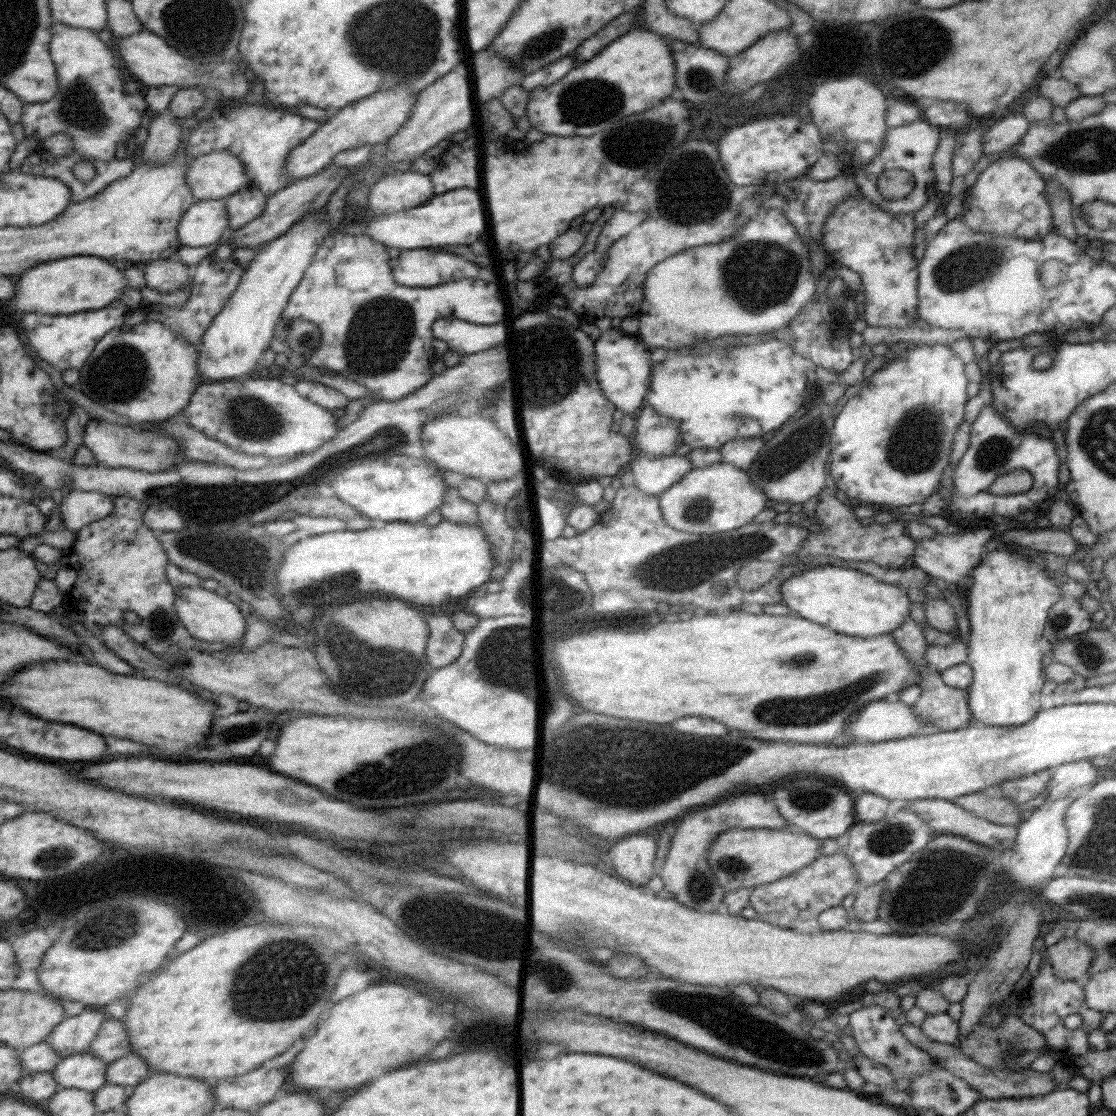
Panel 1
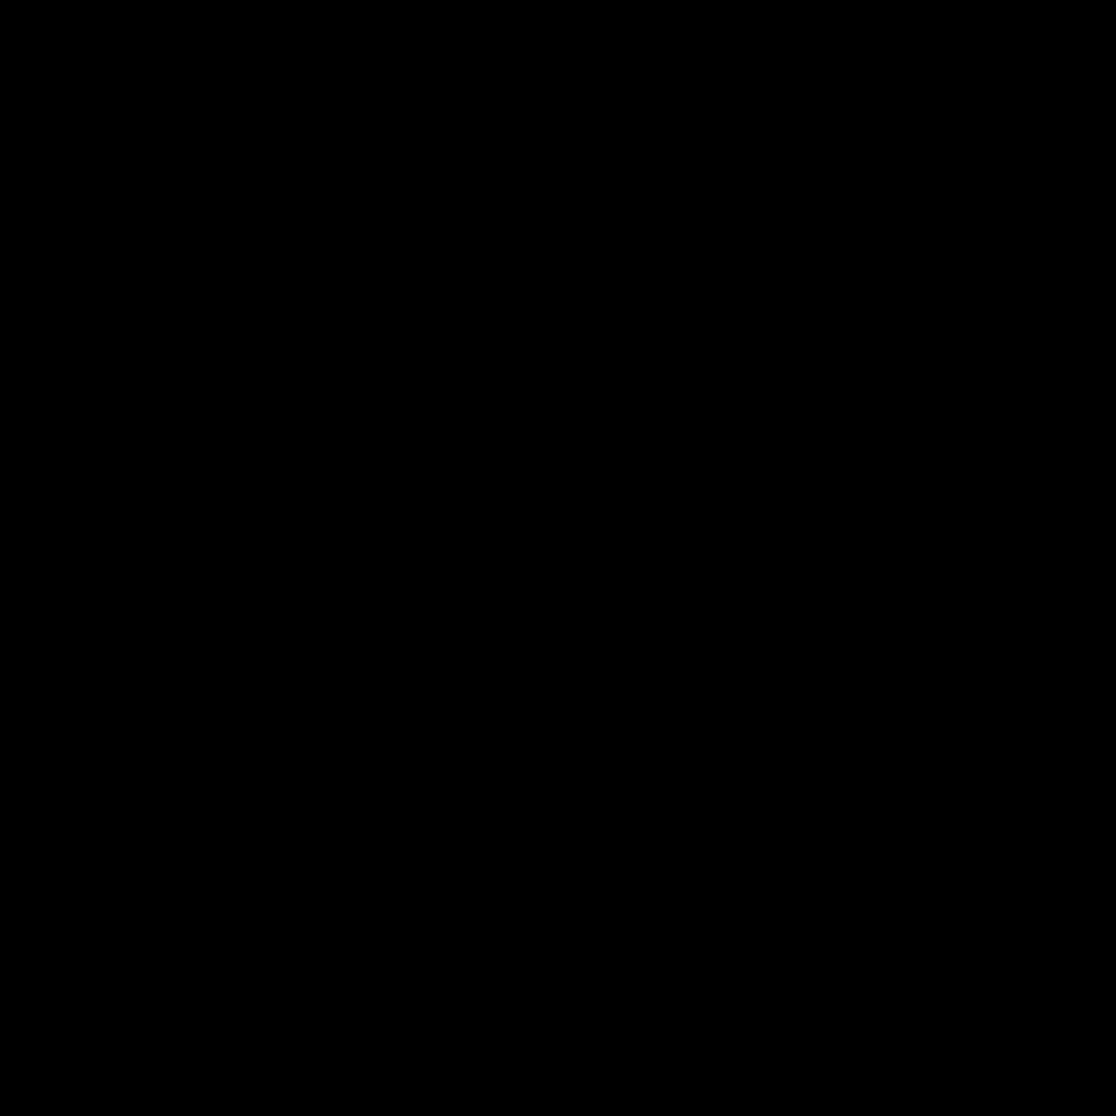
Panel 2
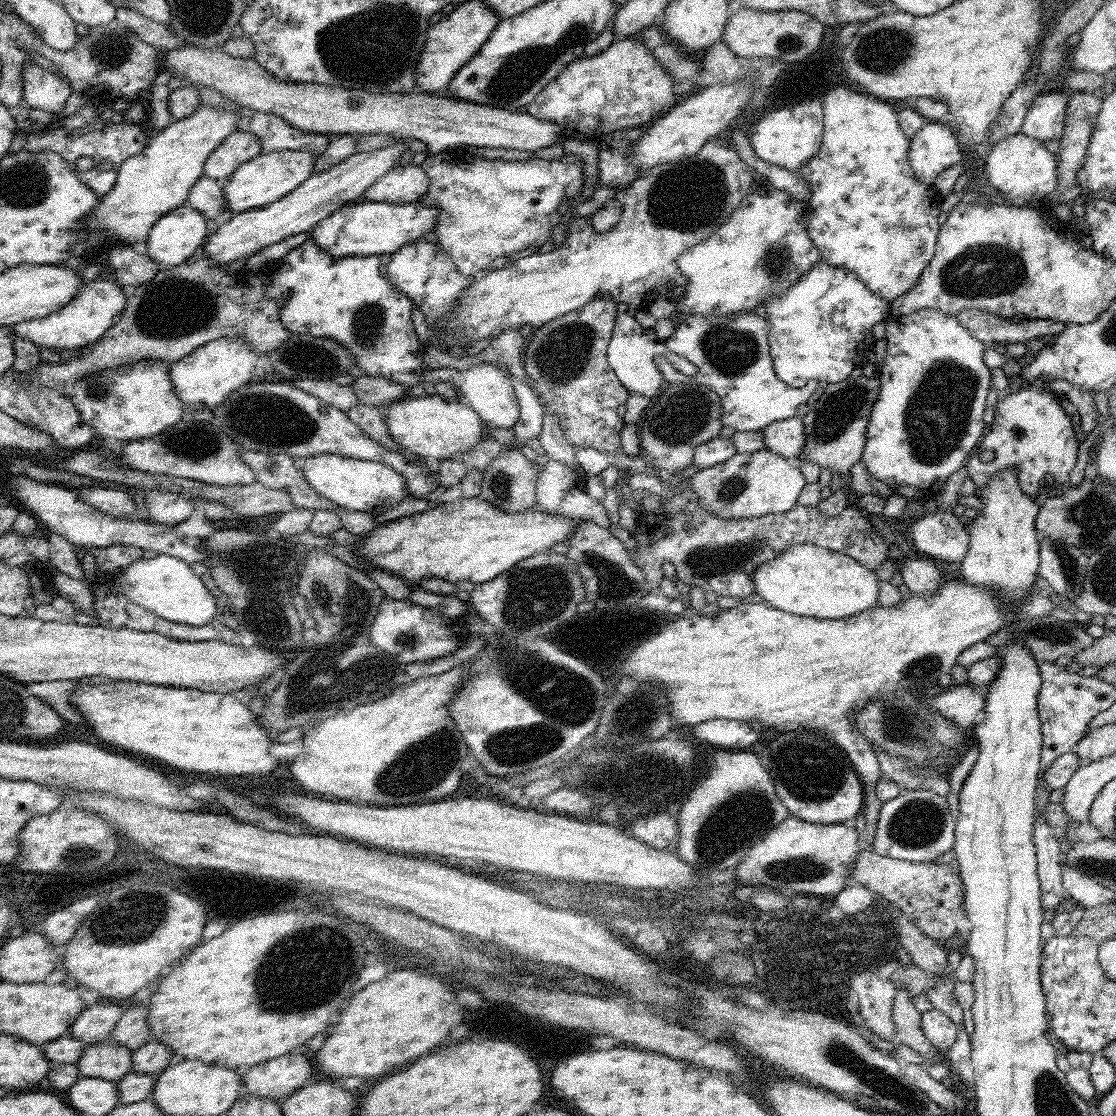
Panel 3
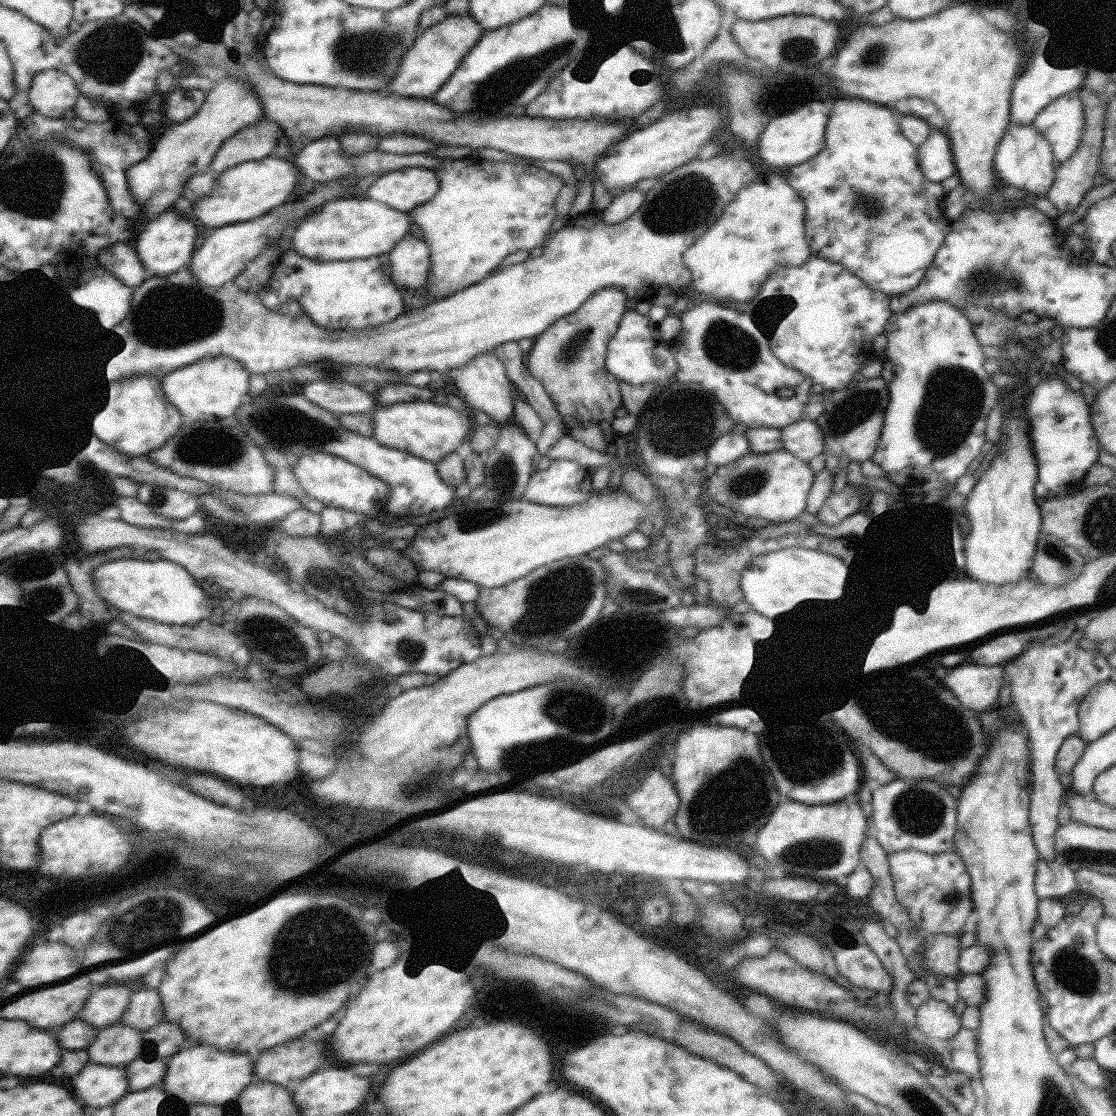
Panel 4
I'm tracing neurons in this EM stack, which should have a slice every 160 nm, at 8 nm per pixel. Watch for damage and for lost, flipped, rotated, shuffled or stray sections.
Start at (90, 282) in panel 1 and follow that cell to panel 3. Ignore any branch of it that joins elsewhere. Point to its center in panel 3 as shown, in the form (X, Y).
(32, 292)

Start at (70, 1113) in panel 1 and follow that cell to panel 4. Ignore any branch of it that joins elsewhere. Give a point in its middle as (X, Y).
(101, 1085)

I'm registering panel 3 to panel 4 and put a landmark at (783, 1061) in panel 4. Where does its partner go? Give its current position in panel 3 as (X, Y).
(785, 1067)

